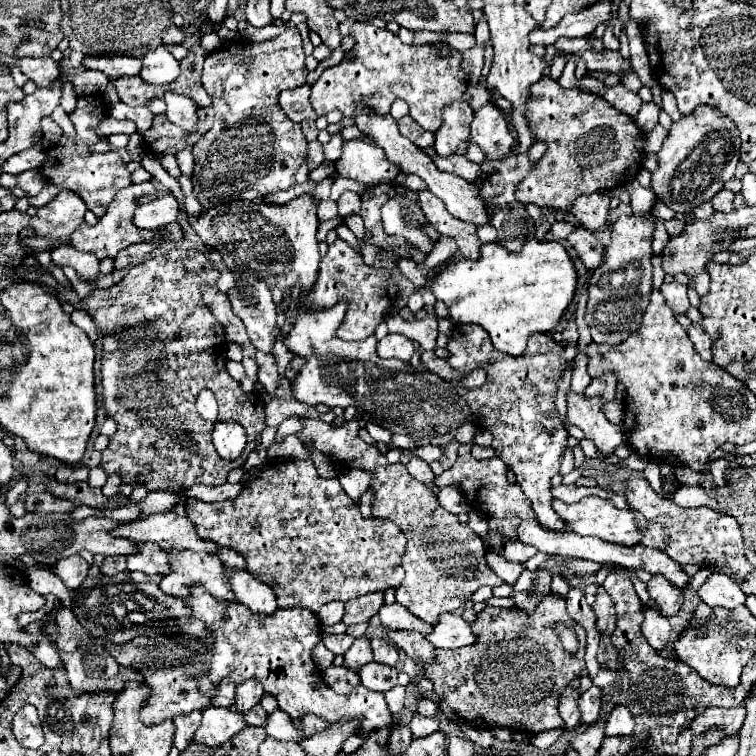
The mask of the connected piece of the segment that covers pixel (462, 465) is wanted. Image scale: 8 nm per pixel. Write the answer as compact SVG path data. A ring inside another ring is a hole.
M460 444L458 448L458 460L456 464L446 470L442 476L434 478L436 486L450 486L458 482L464 490L464 496L468 502L472 502L474 508L484 512L488 516L490 526L490 546L494 550L502 550L502 538L516 538L516 528L524 518L534 518L530 500L522 494L522 488L508 482L506 478L506 466L500 458L488 458L488 460L476 460L470 454L470 444ZM516 512L516 514L514 514Z

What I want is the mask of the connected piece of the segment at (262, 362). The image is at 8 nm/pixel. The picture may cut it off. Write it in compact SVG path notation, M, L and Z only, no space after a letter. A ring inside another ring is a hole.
M258 352L256 354L256 362L258 362L258 380L260 384L266 388L266 394L268 396L274 396L276 394L276 388L278 388L278 368L276 368L276 362L270 354L262 354Z

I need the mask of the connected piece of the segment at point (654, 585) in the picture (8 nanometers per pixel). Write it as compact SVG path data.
M654 574L648 582L648 592L656 600L656 604L662 608L662 616L674 616L682 606L682 590L676 586L670 586L662 574Z

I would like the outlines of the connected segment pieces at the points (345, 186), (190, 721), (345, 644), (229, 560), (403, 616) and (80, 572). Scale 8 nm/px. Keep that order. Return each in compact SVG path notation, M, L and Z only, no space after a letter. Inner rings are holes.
M338 176L338 178L334 180L334 184L331 188L330 199L334 201L338 200L344 190L352 190L352 192L364 194L364 192L368 190L368 186L366 186L366 184L360 184L360 182L354 182L354 180L350 180L350 178Z
M194 710L186 716L178 716L174 718L174 726L176 726L176 732L174 732L174 748L178 750L184 750L188 746L188 742L194 738L194 732L198 730L200 726L200 718L202 718L202 712L200 710Z
M330 634L324 638L326 648L334 654L346 654L346 650L352 646L352 642L354 642L354 636L350 636L350 634Z
M220 546L216 556L218 556L218 558L222 560L222 564L228 566L228 568L238 568L238 570L244 570L244 568L246 568L246 558L244 558L242 554L238 554L236 550L232 550L232 548Z
M394 602L394 604L384 604L378 610L378 618L384 626L392 628L392 630L416 630L420 634L428 634L430 632L430 624L422 622L420 618L414 618L414 614L410 614L402 604Z
M70 556L54 566L54 574L66 584L66 588L76 590L82 584L82 580L86 578L88 568L90 566L86 564L86 560L82 556Z

